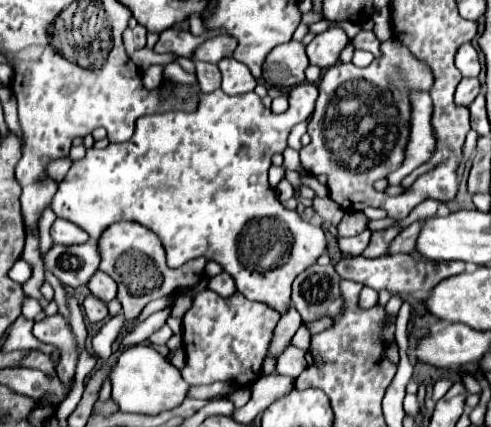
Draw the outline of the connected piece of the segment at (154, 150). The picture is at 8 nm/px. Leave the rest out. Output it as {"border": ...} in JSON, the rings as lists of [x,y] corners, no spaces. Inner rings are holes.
{"border":[[[301,82],[299,86],[295,86],[289,92],[289,110],[285,114],[273,114],[269,108],[265,108],[261,104],[261,98],[255,92],[247,92],[247,94],[239,94],[239,96],[227,96],[223,90],[215,90],[211,94],[199,94],[199,98],[201,98],[199,108],[195,112],[165,112],[165,114],[155,114],[155,116],[141,116],[137,120],[133,138],[129,142],[125,142],[125,144],[109,144],[105,150],[89,148],[87,154],[81,160],[73,162],[67,176],[59,182],[57,194],[51,200],[51,210],[55,212],[57,218],[65,218],[65,220],[77,224],[79,228],[83,228],[93,240],[97,240],[101,236],[101,230],[105,230],[105,226],[111,226],[113,222],[119,222],[119,220],[139,222],[141,226],[145,226],[145,228],[149,228],[151,232],[157,234],[157,238],[161,240],[161,244],[165,248],[167,264],[171,268],[177,268],[177,266],[181,266],[183,262],[187,262],[191,258],[205,256],[205,252],[207,252],[207,260],[215,260],[217,264],[223,266],[223,270],[233,274],[233,278],[237,282],[237,290],[247,300],[263,302],[263,304],[271,306],[273,310],[277,310],[279,314],[285,314],[289,310],[289,306],[291,306],[291,284],[293,284],[293,280],[303,270],[307,270],[307,266],[317,262],[317,258],[325,252],[327,242],[325,242],[325,232],[323,232],[321,226],[315,226],[315,224],[303,220],[299,212],[287,210],[285,206],[281,206],[281,202],[277,200],[275,192],[271,190],[271,186],[267,182],[267,170],[271,166],[271,156],[275,152],[283,152],[287,148],[289,130],[297,122],[307,120],[309,114],[313,112],[313,106],[315,106],[315,100],[317,100],[317,86],[309,84],[309,82]]]}

